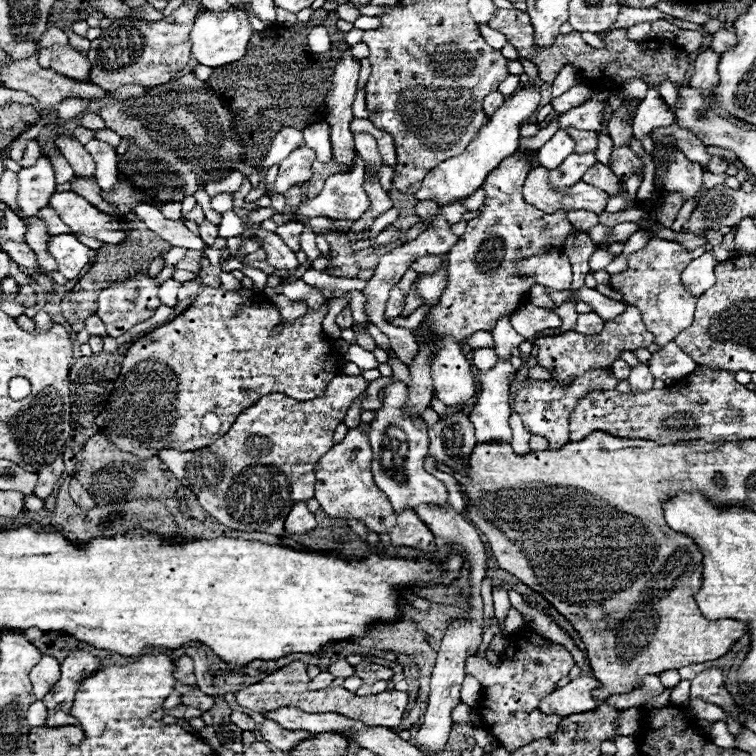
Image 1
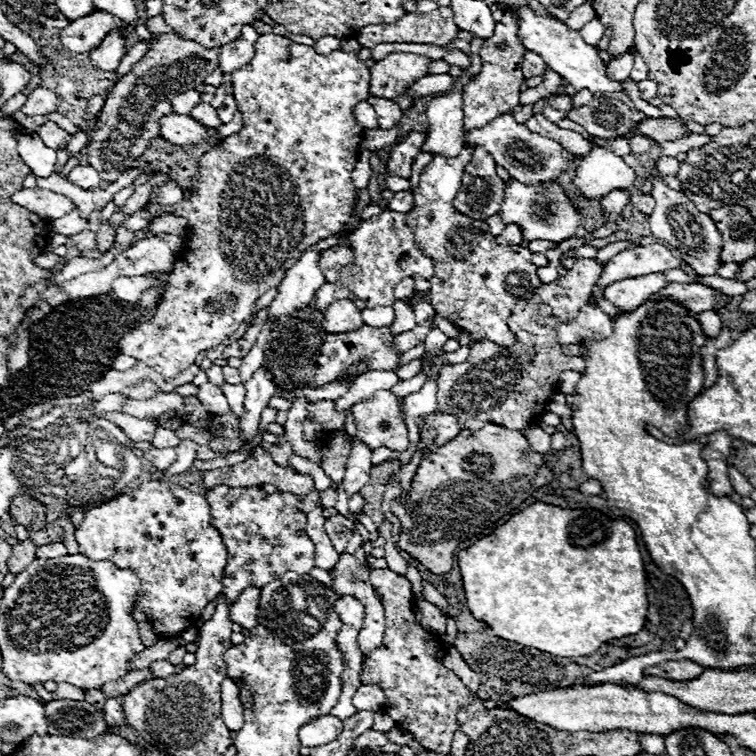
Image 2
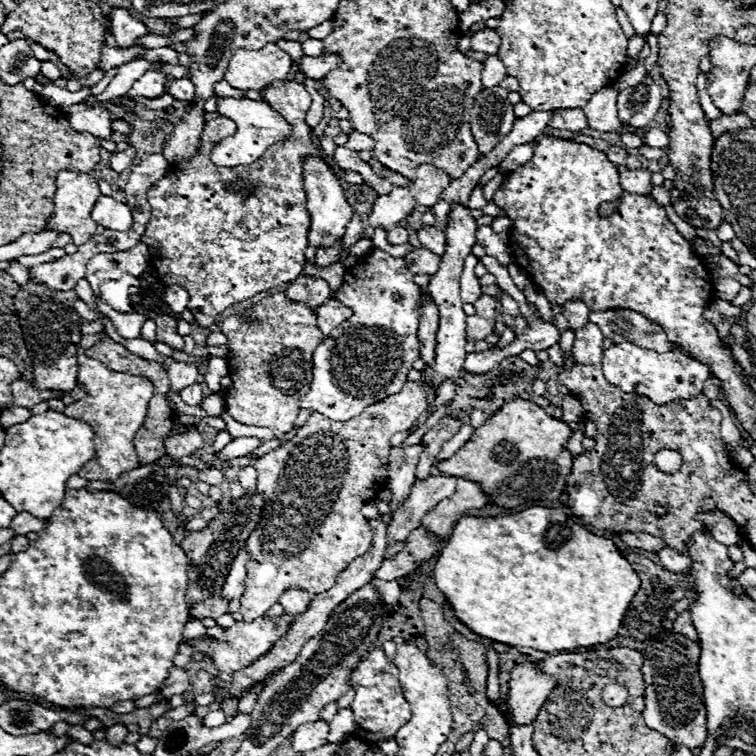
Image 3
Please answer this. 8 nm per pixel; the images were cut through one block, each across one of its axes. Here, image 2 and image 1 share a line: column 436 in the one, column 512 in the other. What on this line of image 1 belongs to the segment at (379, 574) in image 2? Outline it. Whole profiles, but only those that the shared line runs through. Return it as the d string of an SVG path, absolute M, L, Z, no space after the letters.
M530 630L522 632L526 638L526 646L516 646L514 638L508 638L506 650L500 654L500 662L490 666L486 658L470 656L466 660L466 674L472 674L484 686L484 698L480 702L480 714L484 718L484 726L500 740L500 744L514 752L532 740L548 738L558 730L560 716L548 716L538 710L538 702L556 690L556 682L562 676L568 676L574 666L572 654L560 646L550 642L548 638L534 634Z

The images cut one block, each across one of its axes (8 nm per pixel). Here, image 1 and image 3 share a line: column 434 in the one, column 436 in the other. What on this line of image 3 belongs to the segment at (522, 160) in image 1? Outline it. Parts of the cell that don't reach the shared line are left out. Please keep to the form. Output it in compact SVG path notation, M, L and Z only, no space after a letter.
M422 294L422 310L420 310L420 324L418 324L418 338L420 338L420 358L430 366L436 354L436 332L438 332L438 306L432 300L426 300Z

